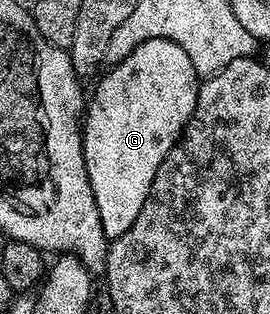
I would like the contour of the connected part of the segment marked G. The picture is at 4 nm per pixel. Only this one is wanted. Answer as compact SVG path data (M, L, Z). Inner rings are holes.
M149 39L141 43L125 60L110 66L111 70L99 81L95 94L90 94L85 116L81 121L85 171L89 171L89 183L93 187L93 199L97 199L97 215L101 215L101 227L108 239L125 235L129 227L141 215L149 187L169 151L183 134L197 107L197 95L201 78L193 67L189 55L169 39Z

